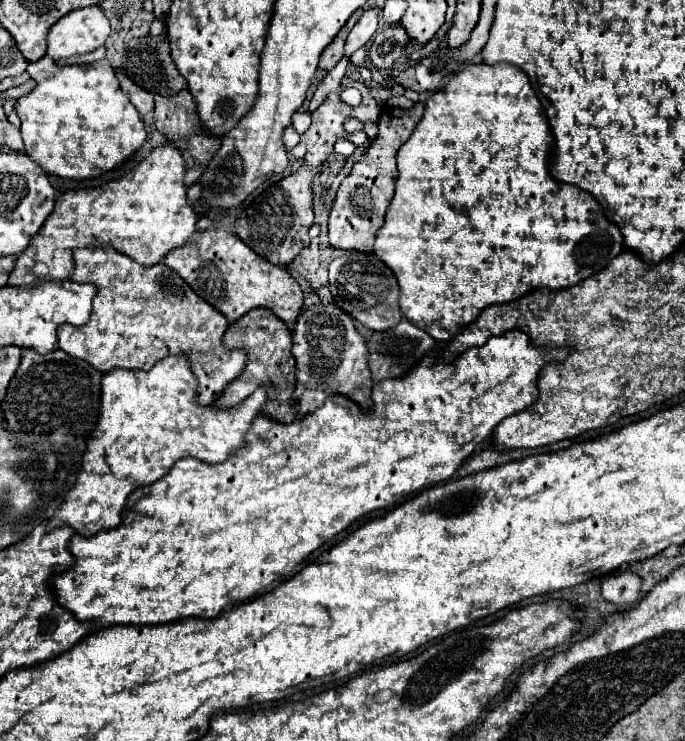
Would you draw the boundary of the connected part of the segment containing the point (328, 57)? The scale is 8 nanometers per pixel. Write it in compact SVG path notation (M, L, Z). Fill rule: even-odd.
M355 10L355 14L351 16L351 22L347 22L347 24L339 30L339 34L335 36L335 40L323 50L323 54L321 54L321 62L319 62L319 68L323 68L323 70L333 68L333 66L341 60L341 56L343 56L343 44L345 44L345 40L347 40L347 34L349 34L351 28L357 24L357 20L361 18L361 14L363 14L363 10Z

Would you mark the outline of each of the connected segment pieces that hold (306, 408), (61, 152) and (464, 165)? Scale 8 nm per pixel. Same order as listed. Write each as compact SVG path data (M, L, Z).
M333 300L329 304L313 304L301 310L293 328L293 356L297 360L297 390L299 414L309 414L323 406L325 398L331 394L343 394L353 398L363 408L373 408L371 390L373 378L369 370L369 348L365 338L353 326L353 318L343 312Z
M43 56L39 62L27 66L29 76L37 86L21 96L15 104L17 116L21 118L21 136L25 142L27 156L39 164L47 174L61 178L95 178L107 170L117 168L145 142L145 124L131 104L131 100L121 92L115 70L107 60L93 64L69 64L59 66L53 58Z
M473 64L455 74L445 88L437 90L427 102L425 102L425 114L421 122L415 126L413 136L399 148L397 152L397 184L395 184L395 196L391 200L391 206L385 216L385 226L379 230L375 240L375 254L395 270L395 276L399 278L399 304L403 310L403 316L407 316L415 326L421 330L427 330L437 342L449 342L455 338L467 324L475 322L475 318L491 304L505 304L515 298L521 298L523 294L537 290L537 288L567 288L575 282L581 282L583 278L589 278L591 274L597 274L625 250L623 234L617 224L609 222L605 216L603 206L585 190L579 190L577 186L559 182L551 176L551 158L553 158L553 132L547 122L547 116L541 108L541 102L537 100L531 82L523 70L519 70L513 64Z

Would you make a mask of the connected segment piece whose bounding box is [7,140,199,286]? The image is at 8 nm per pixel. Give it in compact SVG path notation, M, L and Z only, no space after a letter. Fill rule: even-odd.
M167 140L121 178L61 194L43 230L39 230L39 234L31 238L31 246L19 254L7 284L25 286L47 280L67 280L75 270L73 250L81 246L109 244L139 264L157 264L169 250L187 242L195 232L197 220L199 214L187 200L185 158L181 150Z

